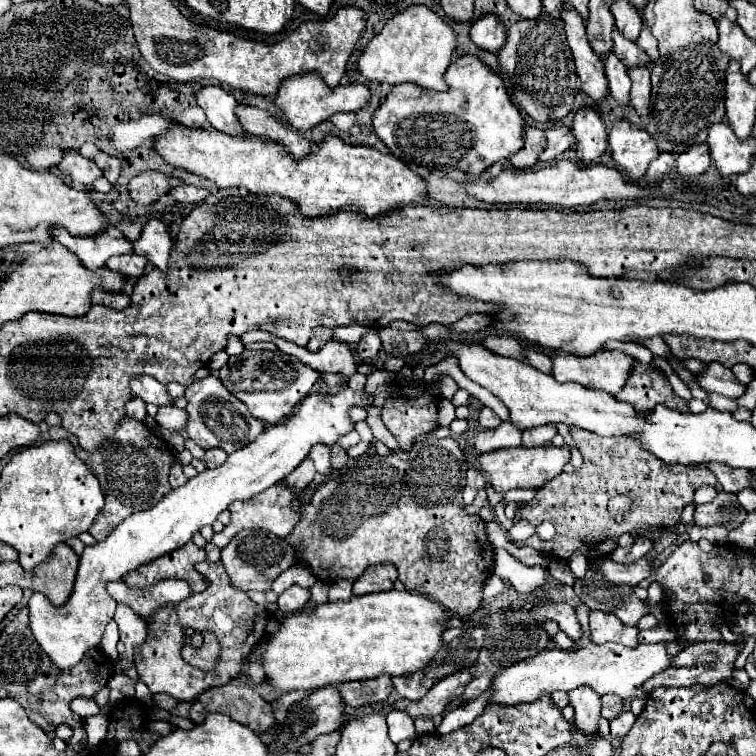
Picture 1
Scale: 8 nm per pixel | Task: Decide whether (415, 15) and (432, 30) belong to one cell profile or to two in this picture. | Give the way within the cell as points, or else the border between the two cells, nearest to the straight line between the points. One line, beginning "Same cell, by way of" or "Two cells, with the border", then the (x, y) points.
Same cell, by way of (428, 17)

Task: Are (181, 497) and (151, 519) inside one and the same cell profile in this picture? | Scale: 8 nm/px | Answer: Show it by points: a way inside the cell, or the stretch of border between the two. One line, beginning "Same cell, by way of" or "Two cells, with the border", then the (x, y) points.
Same cell, by way of (164, 520)

